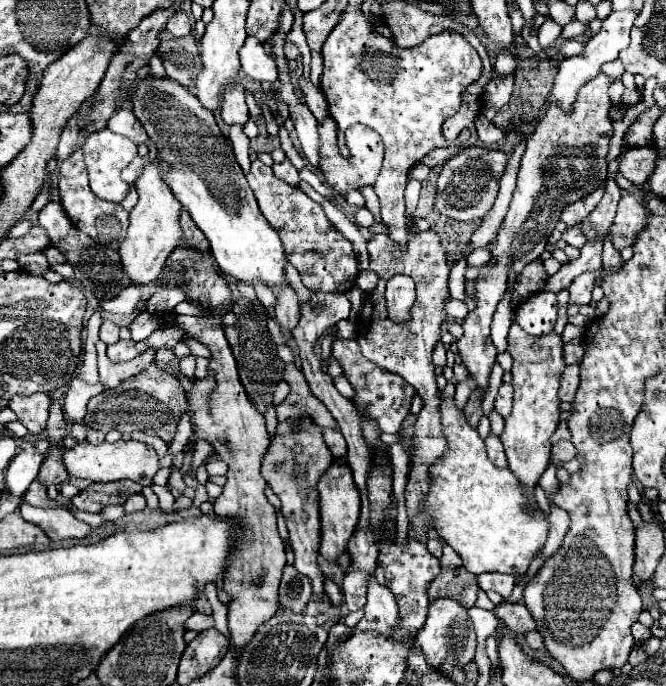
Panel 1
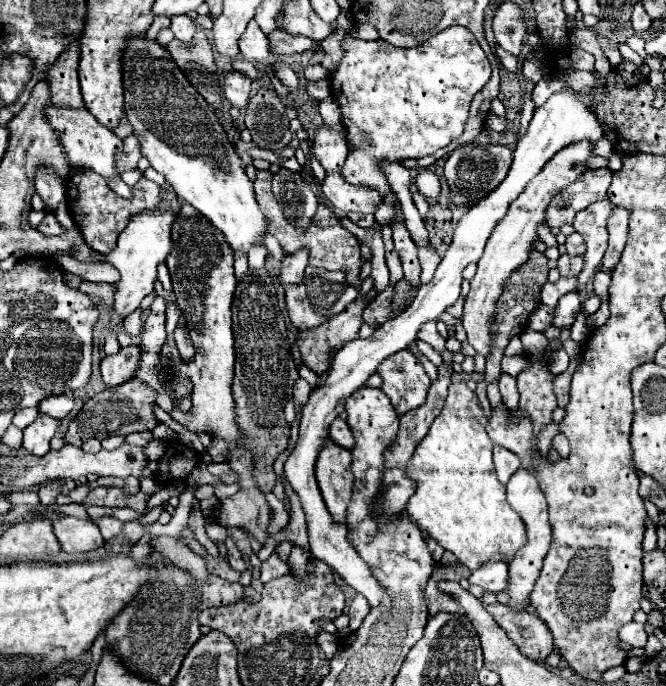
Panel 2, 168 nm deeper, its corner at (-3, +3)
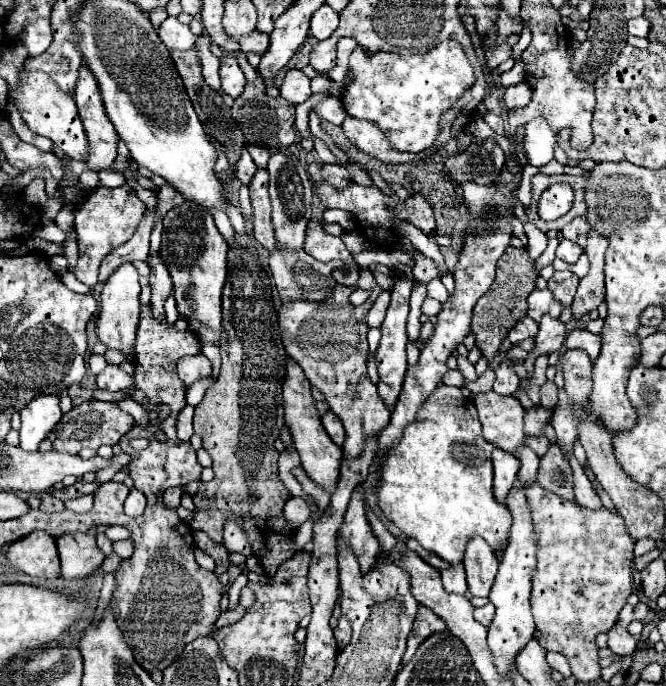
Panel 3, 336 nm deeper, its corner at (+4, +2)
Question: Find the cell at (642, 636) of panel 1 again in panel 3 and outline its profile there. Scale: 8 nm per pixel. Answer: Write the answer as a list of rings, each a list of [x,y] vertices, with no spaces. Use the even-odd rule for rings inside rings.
[[[615,625],[609,633],[609,649],[615,653],[615,655],[633,655],[635,647],[637,647],[637,641],[633,639],[633,635],[621,627],[621,625]]]

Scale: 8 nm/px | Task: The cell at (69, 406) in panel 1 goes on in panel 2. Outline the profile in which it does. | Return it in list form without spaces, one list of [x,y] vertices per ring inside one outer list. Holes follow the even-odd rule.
[[[128,346],[128,348],[122,348],[114,356],[104,356],[100,364],[104,384],[114,388],[132,380],[136,376],[138,364],[140,364],[138,346]]]

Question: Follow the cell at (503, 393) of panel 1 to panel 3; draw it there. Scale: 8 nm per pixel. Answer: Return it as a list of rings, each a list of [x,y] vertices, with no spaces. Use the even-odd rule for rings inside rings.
[[[499,363],[499,365],[495,367],[495,375],[497,375],[497,379],[495,379],[495,383],[493,383],[493,391],[495,391],[495,393],[499,393],[499,395],[513,395],[513,393],[517,391],[519,379],[515,377],[513,369],[509,369],[509,365]]]

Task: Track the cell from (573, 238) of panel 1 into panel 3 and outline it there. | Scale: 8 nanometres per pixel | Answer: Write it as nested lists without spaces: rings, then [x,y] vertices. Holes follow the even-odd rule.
[[[561,239],[559,247],[557,247],[557,257],[563,259],[565,263],[575,263],[581,253],[583,253],[583,249],[577,243],[567,241],[567,239]]]

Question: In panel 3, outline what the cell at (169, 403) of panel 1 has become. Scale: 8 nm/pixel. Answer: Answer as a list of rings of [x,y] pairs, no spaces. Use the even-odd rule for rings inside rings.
[[[85,401],[79,407],[73,407],[69,413],[61,417],[53,433],[49,433],[49,439],[53,443],[53,449],[67,451],[67,453],[79,453],[83,447],[99,449],[101,445],[115,445],[119,439],[133,429],[133,417],[129,413],[123,413],[117,403],[107,401]]]

